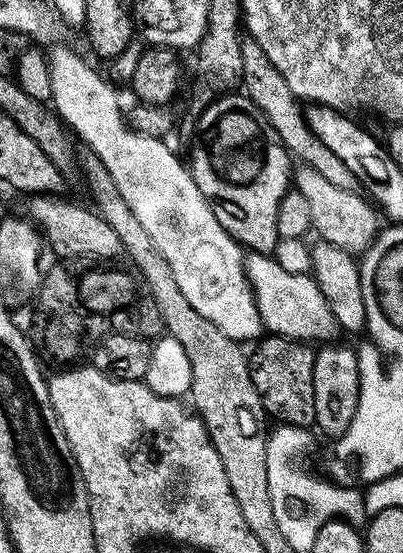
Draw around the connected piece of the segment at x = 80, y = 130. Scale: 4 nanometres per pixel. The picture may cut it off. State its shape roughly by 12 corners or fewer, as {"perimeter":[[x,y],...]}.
{"perimeter":[[76,53],[51,103],[199,315],[262,336],[242,246],[162,138]]}

